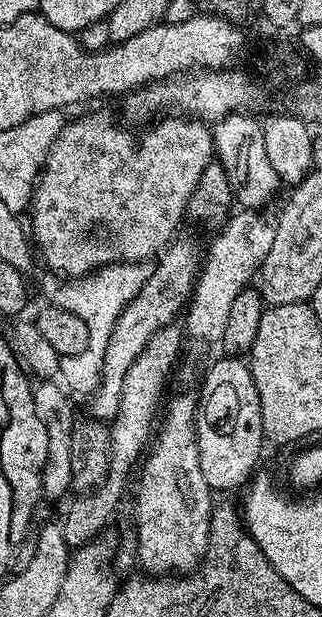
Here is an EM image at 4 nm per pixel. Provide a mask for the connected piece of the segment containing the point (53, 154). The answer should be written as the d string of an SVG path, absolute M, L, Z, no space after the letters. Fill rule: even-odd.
M163 116L154 124L140 129L143 130L140 134L134 134L133 131L126 130L126 128L131 128L126 125L123 126L118 126L117 123L110 122L107 118L79 118L76 122L71 122L67 127L62 127L58 131L55 143L53 143L47 158L43 162L31 194L29 205L31 226L29 222L29 230L33 235L33 242L38 253L41 258L41 253L43 253L43 258L47 261L48 268L51 269L48 271L52 275L74 280L83 278L86 274L94 274L96 270L101 269L103 266L146 263L148 260L154 259L176 237L177 231L175 229L182 222L185 222L189 196L193 196L193 188L197 188L197 180L201 180L201 172L212 162L215 153L215 141L211 138L208 123L198 121L190 116Z

